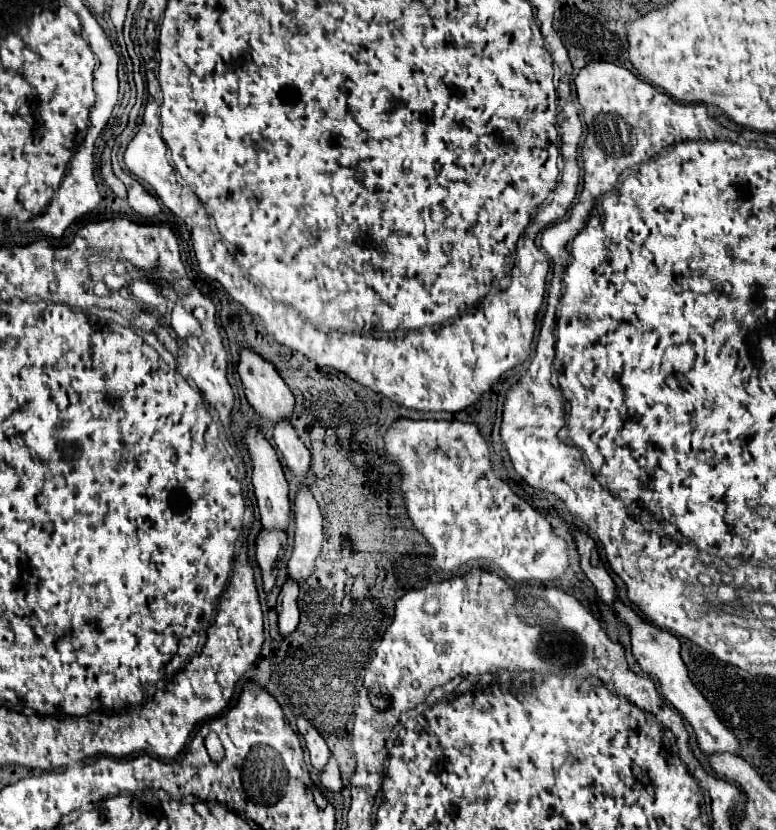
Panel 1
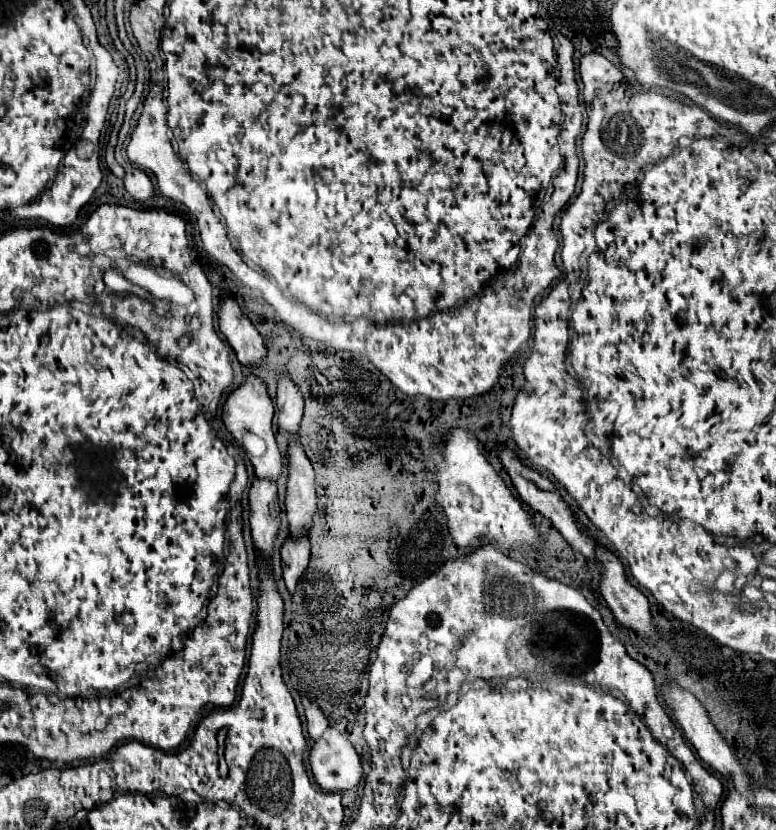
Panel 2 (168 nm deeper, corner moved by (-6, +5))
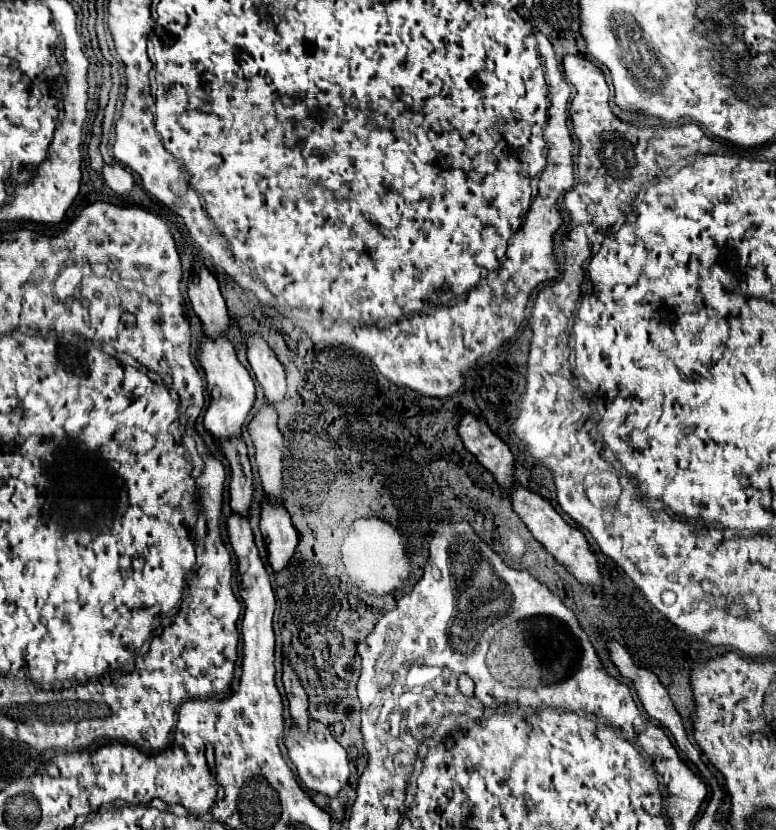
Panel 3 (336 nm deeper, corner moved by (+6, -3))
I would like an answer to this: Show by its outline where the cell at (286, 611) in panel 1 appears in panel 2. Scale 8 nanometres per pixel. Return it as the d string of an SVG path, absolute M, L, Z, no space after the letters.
M290 538L284 542L282 550L282 570L284 570L284 582L288 592L292 594L298 578L304 574L308 560L310 560L310 544L306 538L302 538L302 542L292 542Z

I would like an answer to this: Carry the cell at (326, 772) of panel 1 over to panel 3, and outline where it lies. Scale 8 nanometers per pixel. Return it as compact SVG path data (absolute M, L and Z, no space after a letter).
M310 718L308 722L308 730L302 732L296 724L290 726L290 732L284 738L284 744L288 748L288 758L294 762L300 780L306 784L306 788L310 788L312 792L322 792L328 796L338 794L338 790L348 782L348 774L350 774L350 764L348 764L348 754L346 750L334 740L334 736L330 734L330 730Z

